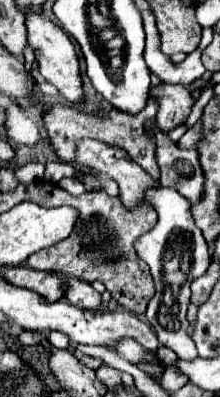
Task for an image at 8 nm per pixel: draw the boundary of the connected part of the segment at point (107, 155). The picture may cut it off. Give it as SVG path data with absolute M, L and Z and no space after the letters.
M82 138L78 142L76 164L110 176L118 184L120 198L128 208L134 208L138 202L142 202L142 188L156 184L138 164L134 164L134 160L130 160L126 150L92 138Z

